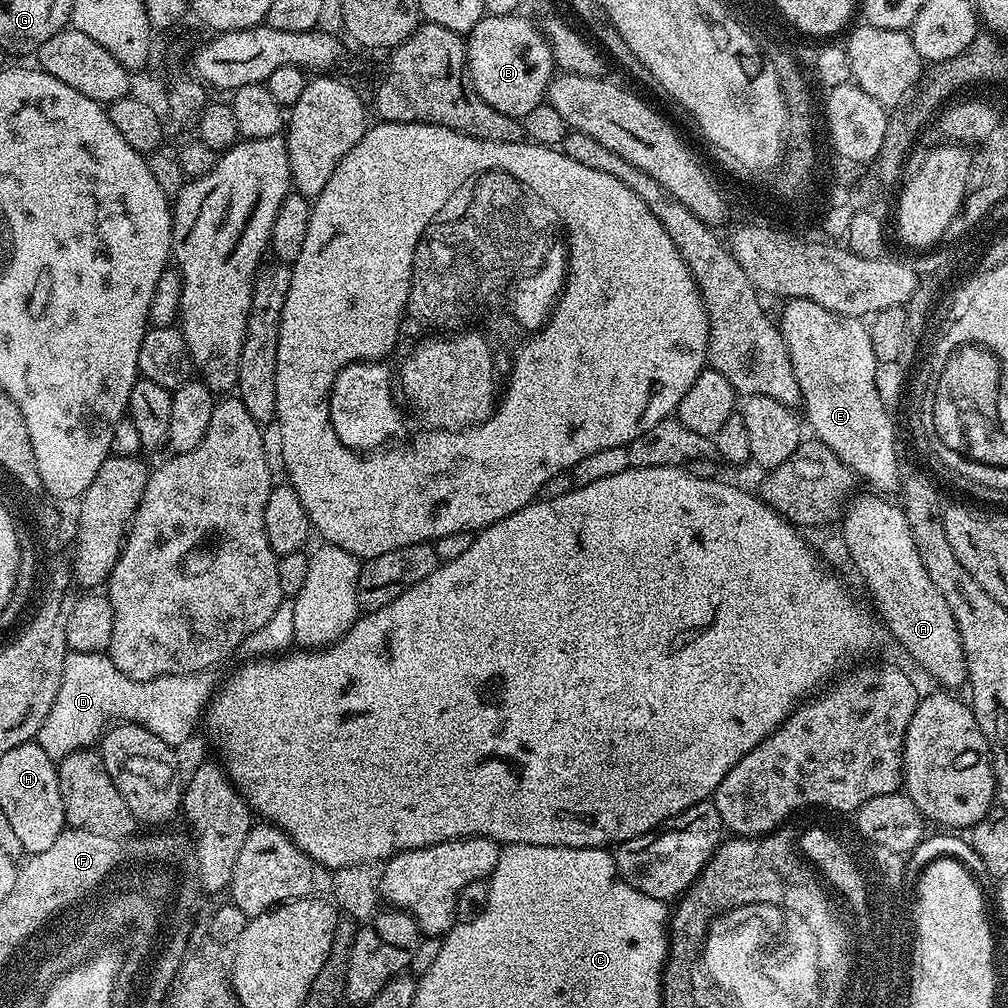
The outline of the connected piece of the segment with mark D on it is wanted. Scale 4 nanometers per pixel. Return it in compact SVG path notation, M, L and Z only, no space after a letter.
M69 651L62 670L62 686L58 686L58 698L54 698L54 706L50 706L49 716L41 726L38 742L53 762L59 762L70 754L91 749L109 725L113 722L123 722L142 726L150 730L150 734L162 738L162 742L181 746L180 744L191 738L196 723L199 720L201 723L208 702L212 699L212 693L218 687L218 680L212 675L211 671L206 671L191 672L185 676L159 676L153 680L135 680L126 678L126 674L122 674L122 670L114 666L112 657L105 653Z

